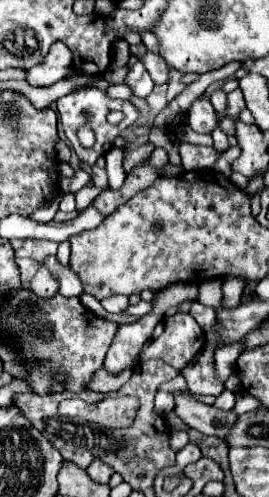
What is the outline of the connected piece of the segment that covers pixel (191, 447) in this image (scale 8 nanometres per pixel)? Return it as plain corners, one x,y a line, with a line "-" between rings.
187,444
185,448
181,448
181,450
177,452
177,466
179,466
179,468
185,468
187,464
197,462
199,458
201,458
199,448
195,448
195,444

